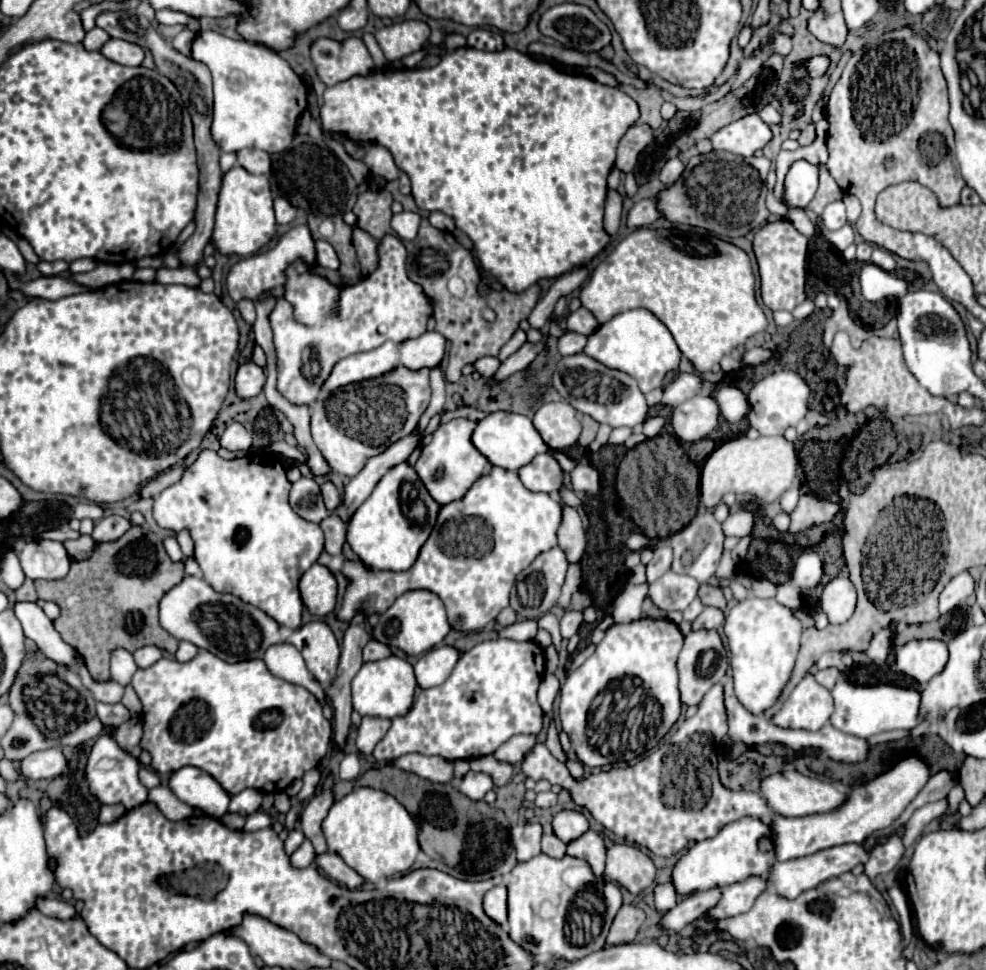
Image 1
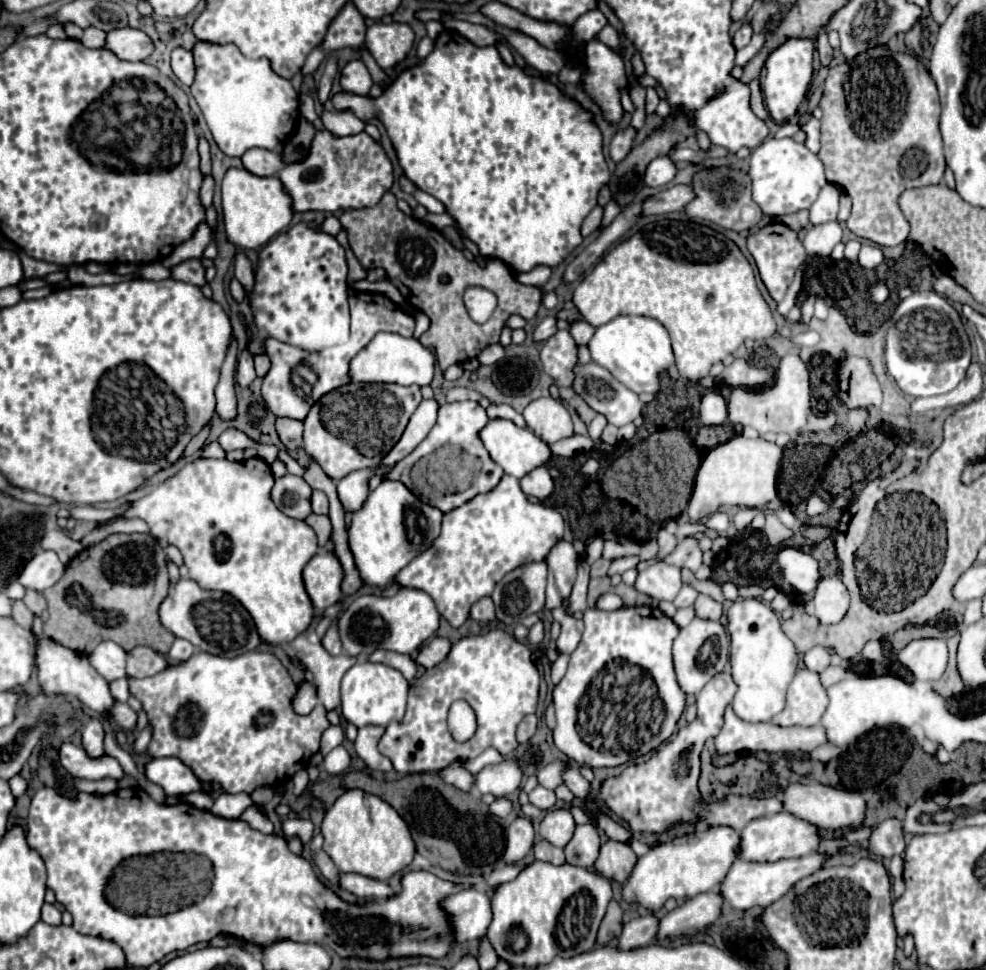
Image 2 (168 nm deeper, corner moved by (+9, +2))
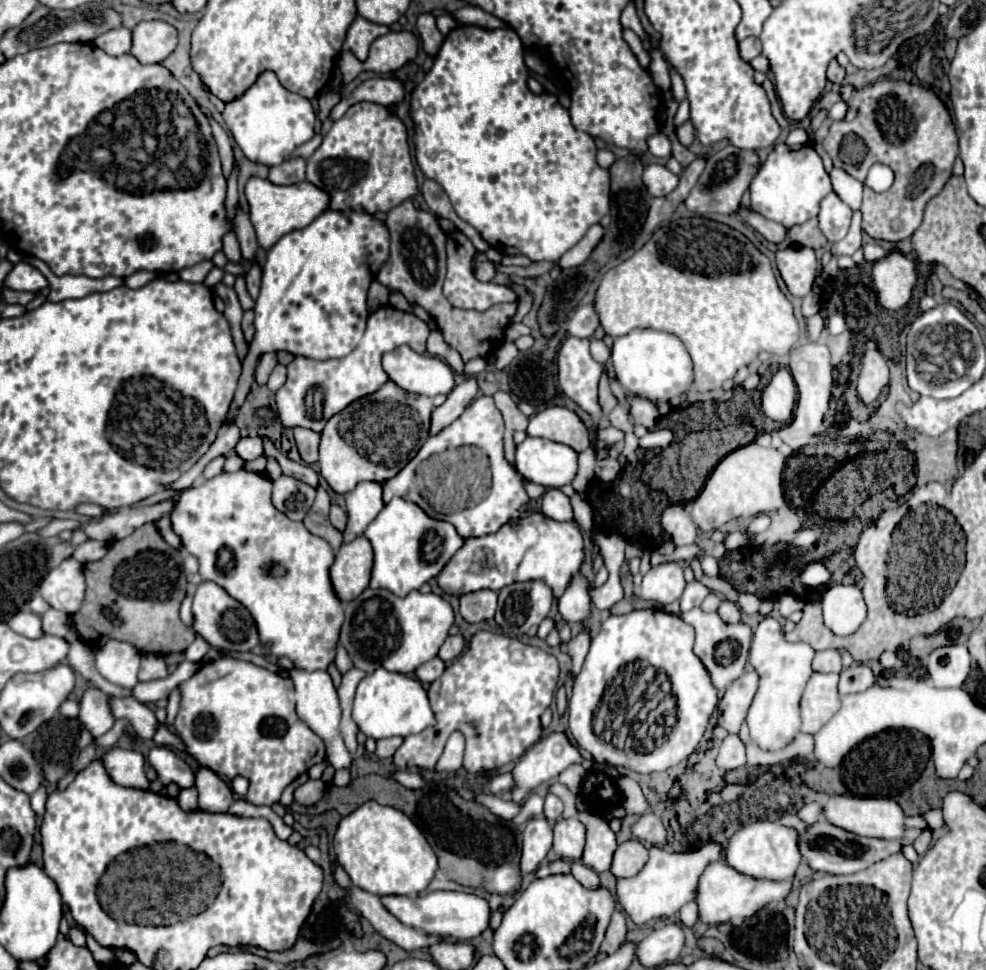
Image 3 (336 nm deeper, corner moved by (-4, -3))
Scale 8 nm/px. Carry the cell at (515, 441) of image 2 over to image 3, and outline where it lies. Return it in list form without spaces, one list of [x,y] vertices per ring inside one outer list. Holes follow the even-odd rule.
[[[526,436],[526,440],[516,446],[518,472],[528,482],[546,488],[562,488],[564,484],[570,484],[576,474],[576,460],[578,454],[570,446],[546,438]]]

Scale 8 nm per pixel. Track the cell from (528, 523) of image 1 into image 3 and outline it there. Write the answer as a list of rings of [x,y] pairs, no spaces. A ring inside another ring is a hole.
[[[532,514],[508,522],[494,534],[464,538],[464,546],[450,558],[442,568],[436,582],[448,594],[470,594],[474,590],[500,590],[514,582],[544,580],[554,588],[554,596],[566,590],[572,574],[582,566],[584,560],[584,538],[574,522],[554,522],[544,514]]]

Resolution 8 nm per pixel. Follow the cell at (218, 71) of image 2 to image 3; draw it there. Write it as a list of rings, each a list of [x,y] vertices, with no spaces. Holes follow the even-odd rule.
[[[264,70],[256,78],[254,86],[242,94],[242,98],[226,102],[222,118],[244,156],[264,166],[276,166],[284,162],[298,146],[314,136],[316,124],[316,114],[310,100],[286,90],[272,70]]]

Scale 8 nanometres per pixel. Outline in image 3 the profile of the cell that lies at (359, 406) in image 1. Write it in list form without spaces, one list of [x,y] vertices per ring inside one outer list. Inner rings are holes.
[[[386,382],[374,394],[348,404],[342,412],[334,414],[322,430],[318,460],[320,474],[324,476],[328,486],[338,494],[348,494],[356,488],[358,482],[364,480],[384,482],[396,476],[402,466],[406,466],[414,458],[422,442],[426,442],[432,408],[432,398],[404,392],[392,382]],[[354,416],[372,416],[370,424],[378,426],[378,422],[382,422],[382,432],[372,430],[372,434],[368,434],[364,430],[358,430],[360,420]]]

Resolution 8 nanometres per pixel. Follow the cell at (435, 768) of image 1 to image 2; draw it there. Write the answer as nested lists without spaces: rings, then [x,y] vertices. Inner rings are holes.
[[[377,725],[361,727],[355,741],[355,751],[367,763],[367,767],[377,771],[391,771],[393,769],[391,761],[377,751],[377,743],[383,733],[385,733],[385,727],[377,727]]]

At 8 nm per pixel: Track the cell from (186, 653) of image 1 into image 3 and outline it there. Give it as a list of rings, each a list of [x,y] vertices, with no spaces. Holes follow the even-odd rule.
[[[196,638],[196,640],[186,648],[184,656],[186,656],[186,660],[190,660],[190,662],[202,662],[208,650],[210,650],[210,646],[208,646],[202,638]]]

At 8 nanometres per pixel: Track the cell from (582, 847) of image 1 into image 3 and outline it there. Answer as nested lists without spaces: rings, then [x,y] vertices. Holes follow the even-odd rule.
[[[594,810],[580,812],[578,820],[586,826],[586,846],[582,862],[598,874],[610,870],[612,854],[616,850],[616,834],[608,826],[608,822]]]

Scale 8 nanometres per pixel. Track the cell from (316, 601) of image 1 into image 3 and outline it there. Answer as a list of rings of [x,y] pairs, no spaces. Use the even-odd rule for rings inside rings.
[[[360,536],[342,548],[336,554],[334,564],[330,566],[330,580],[340,602],[350,602],[362,594],[370,582],[372,570],[372,546]]]

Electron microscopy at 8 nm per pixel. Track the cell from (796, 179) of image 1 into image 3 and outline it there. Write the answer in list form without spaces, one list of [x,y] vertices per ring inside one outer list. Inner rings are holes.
[[[776,144],[750,184],[750,208],[786,228],[792,228],[794,224],[804,224],[814,218],[818,214],[820,200],[830,194],[830,190],[830,176],[822,164],[822,158],[810,144]]]

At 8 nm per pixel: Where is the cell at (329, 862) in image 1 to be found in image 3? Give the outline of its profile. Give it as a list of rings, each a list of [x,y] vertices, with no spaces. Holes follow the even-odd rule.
[[[430,892],[426,896],[418,896],[418,894],[382,896],[380,900],[386,906],[386,910],[390,910],[390,914],[394,914],[402,924],[422,930],[426,934],[450,936],[458,942],[470,942],[476,936],[480,936],[488,928],[492,914],[488,900],[466,892]]]

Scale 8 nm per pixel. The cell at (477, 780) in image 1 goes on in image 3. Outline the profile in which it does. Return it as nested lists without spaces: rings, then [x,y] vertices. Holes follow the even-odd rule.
[[[550,734],[536,742],[512,768],[512,798],[524,802],[526,796],[542,782],[556,778],[570,764],[586,764],[580,752],[568,742],[566,734]]]

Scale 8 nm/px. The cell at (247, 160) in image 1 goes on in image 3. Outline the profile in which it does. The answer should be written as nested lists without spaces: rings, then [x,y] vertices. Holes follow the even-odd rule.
[[[288,158],[282,164],[270,168],[268,180],[272,184],[296,184],[304,180],[304,172],[306,172],[304,158]]]

